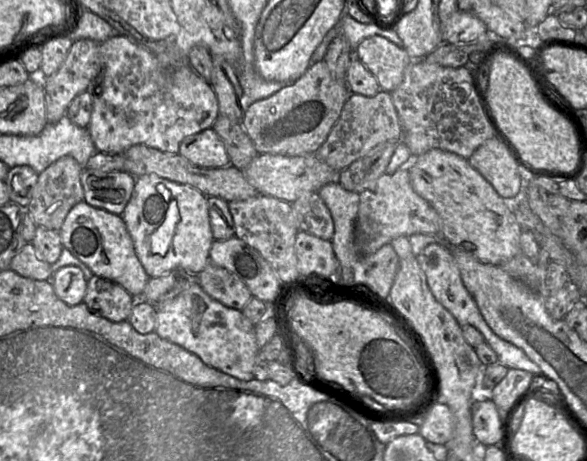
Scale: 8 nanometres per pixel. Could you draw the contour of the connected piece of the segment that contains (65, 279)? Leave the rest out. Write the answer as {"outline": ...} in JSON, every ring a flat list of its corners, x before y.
{"outline":[[65,266,54,272,51,277,56,295,67,305,84,303,88,280,76,266]]}

